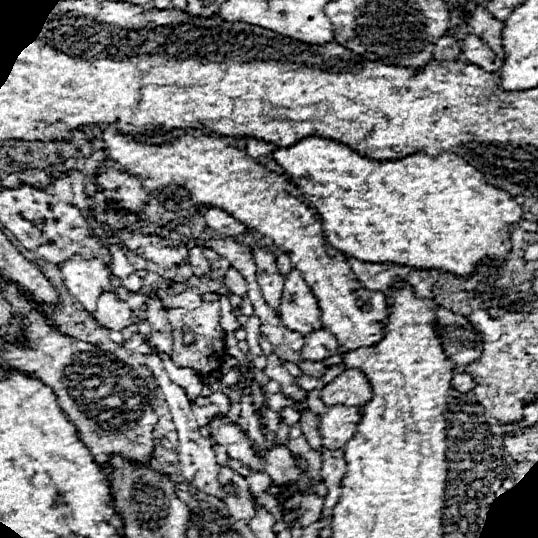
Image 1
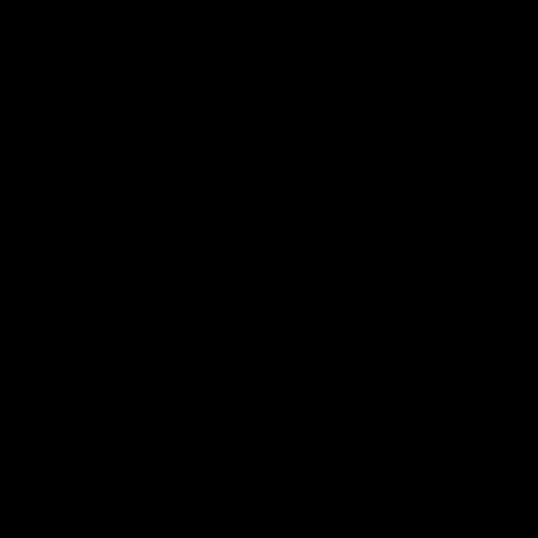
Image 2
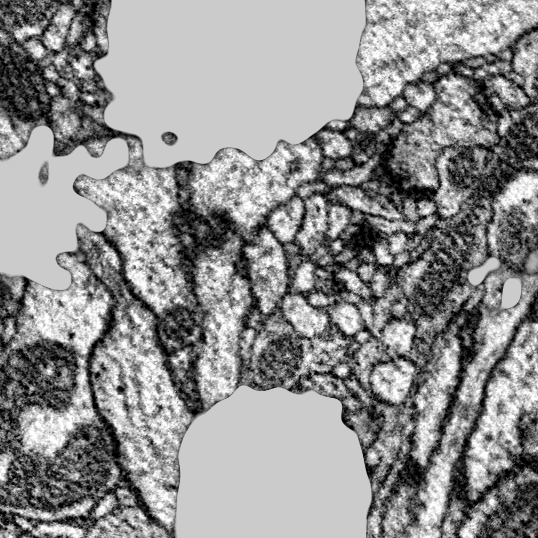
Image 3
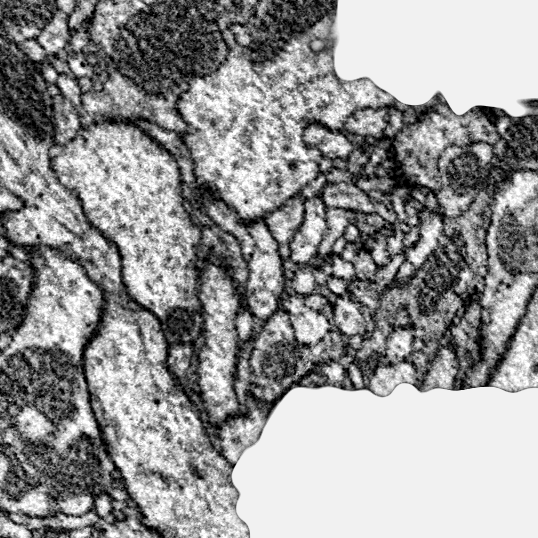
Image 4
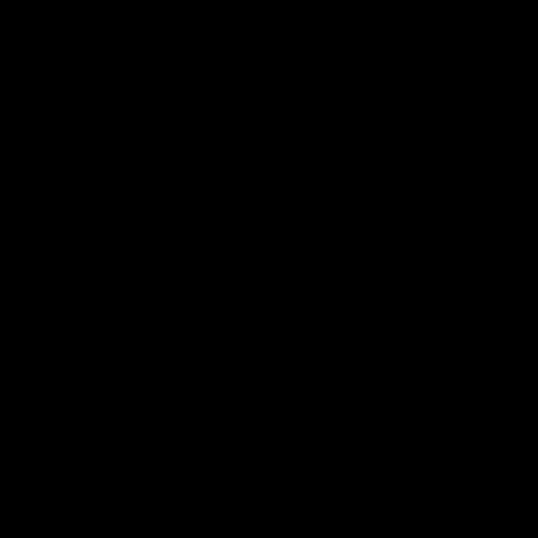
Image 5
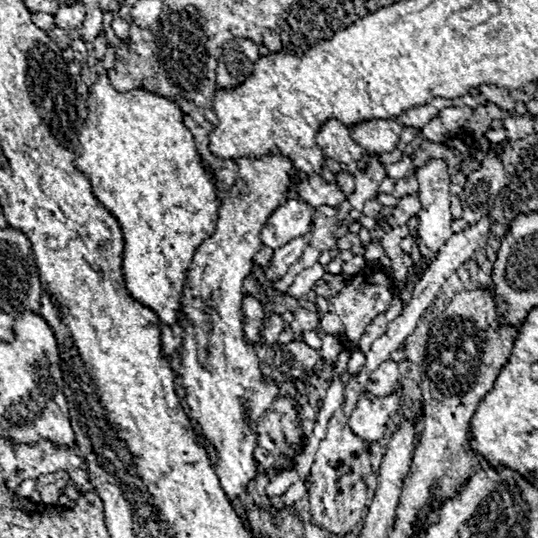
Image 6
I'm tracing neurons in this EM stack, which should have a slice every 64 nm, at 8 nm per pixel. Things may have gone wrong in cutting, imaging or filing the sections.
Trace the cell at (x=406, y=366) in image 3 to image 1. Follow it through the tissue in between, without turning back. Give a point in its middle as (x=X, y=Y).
(x=86, y=281)

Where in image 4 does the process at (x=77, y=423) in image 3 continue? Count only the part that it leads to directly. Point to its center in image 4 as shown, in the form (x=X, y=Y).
(x=34, y=441)

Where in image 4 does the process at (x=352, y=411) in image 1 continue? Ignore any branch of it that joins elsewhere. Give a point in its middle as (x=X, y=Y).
(x=371, y=122)

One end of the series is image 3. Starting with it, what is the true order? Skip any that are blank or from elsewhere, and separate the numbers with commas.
3, 4, 6, 1

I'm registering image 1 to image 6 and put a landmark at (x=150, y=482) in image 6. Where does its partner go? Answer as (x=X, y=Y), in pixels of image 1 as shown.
(x=141, y=62)

